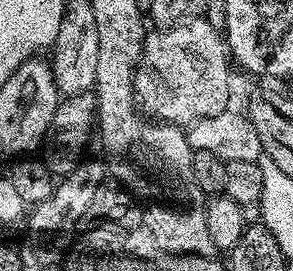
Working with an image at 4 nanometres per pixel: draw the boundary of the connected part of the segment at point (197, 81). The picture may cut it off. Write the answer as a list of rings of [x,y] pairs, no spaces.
[[[205,16],[181,20],[179,24],[173,24],[165,30],[150,30],[146,33],[142,61],[134,72],[134,99],[147,117],[168,124],[189,126],[200,118],[212,118],[231,107],[230,68],[232,60],[223,33],[213,28]]]

